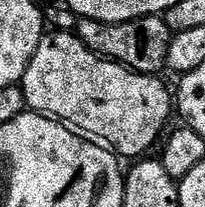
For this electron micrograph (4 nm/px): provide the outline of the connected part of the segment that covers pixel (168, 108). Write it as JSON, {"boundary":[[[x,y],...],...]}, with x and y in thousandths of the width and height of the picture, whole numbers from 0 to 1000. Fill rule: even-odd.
{"boundary":[[[234,155],[195,188],[107,382],[117,507],[522,696],[590,768],[663,773],[785,681],[800,604],[849,551],[844,440],[820,440],[790,382],[493,280],[366,159]]]}

